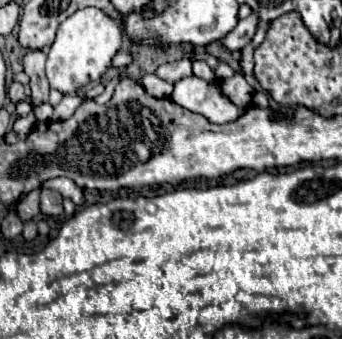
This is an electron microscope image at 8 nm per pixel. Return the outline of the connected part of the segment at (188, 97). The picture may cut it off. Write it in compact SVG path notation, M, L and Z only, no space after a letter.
M190 75L174 83L170 99L192 113L204 115L212 123L230 123L240 117L242 109L236 107L228 97L224 97L218 85L218 81L206 81Z

